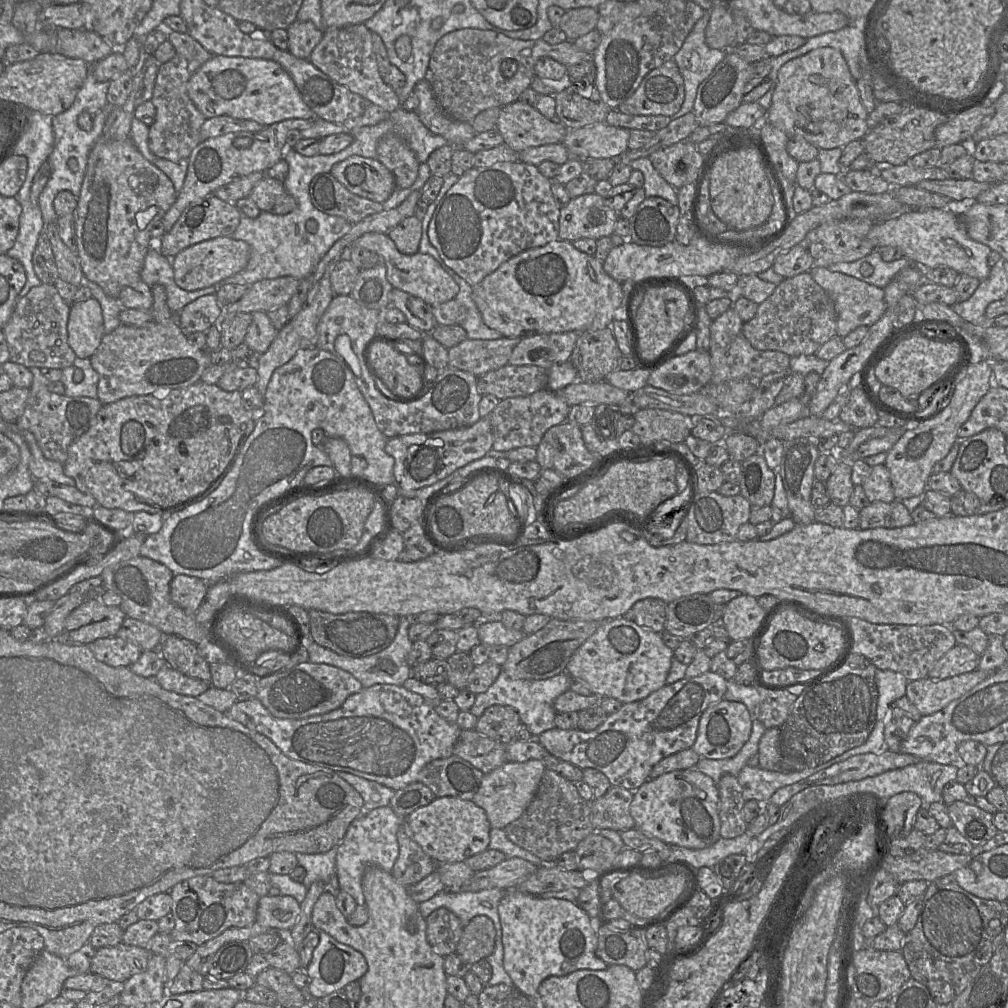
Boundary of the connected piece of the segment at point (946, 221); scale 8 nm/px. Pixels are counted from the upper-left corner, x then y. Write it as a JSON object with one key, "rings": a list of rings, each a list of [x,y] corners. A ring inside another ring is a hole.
{"rings":[[[957,207],[910,209],[877,223],[869,231],[868,238],[875,249],[884,246],[900,248],[904,257],[924,270],[946,266],[980,281],[987,279],[990,275],[988,256],[992,249],[968,236],[960,222]]]}

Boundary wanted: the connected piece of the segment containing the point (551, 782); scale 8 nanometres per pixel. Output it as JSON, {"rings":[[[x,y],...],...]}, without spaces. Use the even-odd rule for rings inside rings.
{"rings":[[[545,769],[538,790],[524,813],[503,830],[508,839],[543,861],[554,861],[595,832],[591,823],[591,801],[584,800],[573,782],[559,773]]]}

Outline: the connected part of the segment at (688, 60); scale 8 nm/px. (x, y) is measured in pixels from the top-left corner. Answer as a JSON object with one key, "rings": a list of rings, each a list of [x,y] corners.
{"rings":[[[706,11],[673,57],[684,80],[685,96],[680,110],[671,116],[670,122],[693,111],[698,86],[725,56],[726,50],[712,49],[706,44],[705,30],[709,20],[710,11]]]}

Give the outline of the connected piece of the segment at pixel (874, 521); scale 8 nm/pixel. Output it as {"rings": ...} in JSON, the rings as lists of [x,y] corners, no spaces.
{"rings":[[[874,501],[859,511],[859,528],[900,528],[913,523],[911,513],[901,502]]]}

